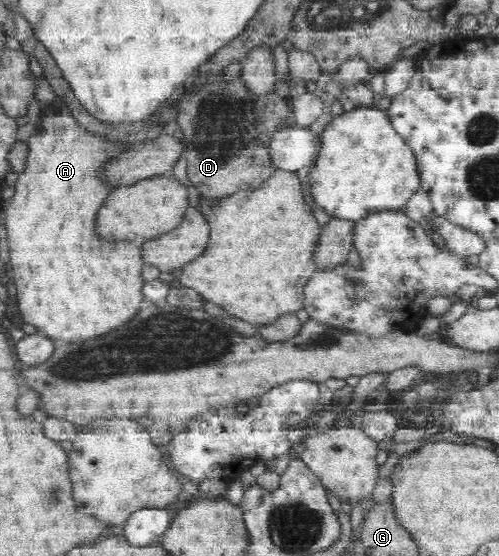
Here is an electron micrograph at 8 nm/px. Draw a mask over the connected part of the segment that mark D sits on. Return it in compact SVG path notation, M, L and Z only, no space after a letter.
M242 75L234 80L225 80L222 76L211 79L200 86L192 97L183 100L175 116L183 141L184 154L188 161L186 173L200 194L222 198L237 190L254 190L263 186L276 171L272 165L268 150L271 137L283 128L293 126L295 115L285 98L277 94L253 94Z

